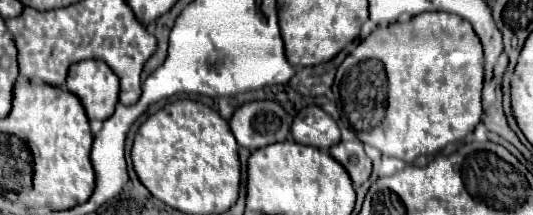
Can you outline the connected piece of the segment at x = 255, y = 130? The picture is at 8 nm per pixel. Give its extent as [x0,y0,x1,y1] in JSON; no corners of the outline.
[229,100,289,150]

